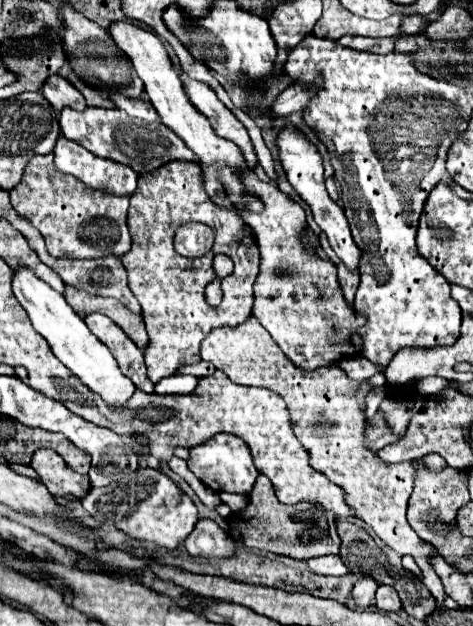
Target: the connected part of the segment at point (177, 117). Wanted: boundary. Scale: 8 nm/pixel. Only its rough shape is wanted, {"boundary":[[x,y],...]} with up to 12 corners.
{"boundary":[[112,23],[146,97],[200,157],[216,205],[260,213],[234,171],[240,149],[220,141],[188,101],[160,37]]}

